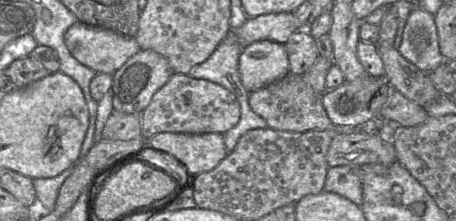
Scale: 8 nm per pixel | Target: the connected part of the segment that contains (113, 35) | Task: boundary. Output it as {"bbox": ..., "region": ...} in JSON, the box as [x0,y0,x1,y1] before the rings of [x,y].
{"bbox":[64,22,141,74],"region":[[[82,22],[68,28],[64,41],[76,60],[97,73],[114,74],[141,50],[135,37]]]}

